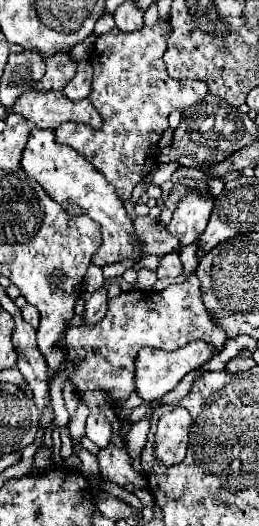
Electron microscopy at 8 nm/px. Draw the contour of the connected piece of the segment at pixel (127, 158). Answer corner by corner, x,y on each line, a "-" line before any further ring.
159,19
153,27
143,27
141,31
123,33
113,29
101,35
89,57
95,69
89,99
103,117
103,127
95,131
81,123
63,123
55,129
57,143
73,147
93,163
115,185
121,199
129,199
133,187
151,171
149,161
161,133
169,127
169,113
195,105
207,95
203,81
175,81
167,75
161,57
167,49
169,31
169,21

